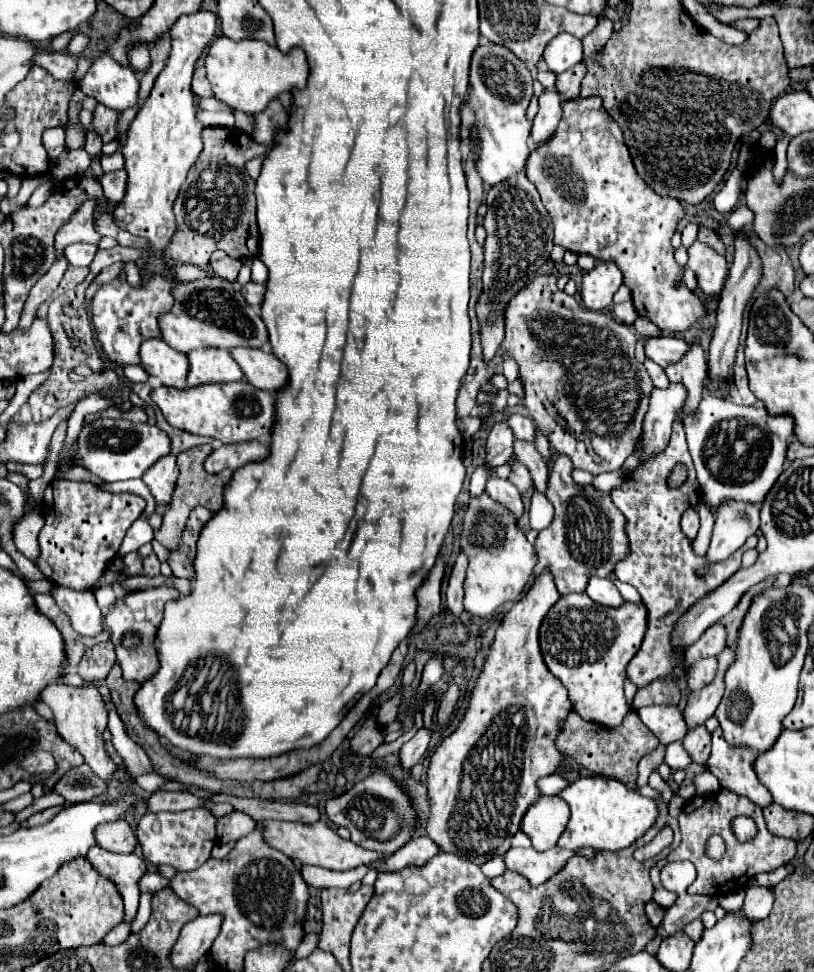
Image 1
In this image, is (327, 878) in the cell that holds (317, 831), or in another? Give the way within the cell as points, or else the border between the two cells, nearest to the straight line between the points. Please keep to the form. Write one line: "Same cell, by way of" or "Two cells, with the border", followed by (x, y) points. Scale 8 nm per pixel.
Two cells, with the border (303, 865), (322, 867), (331, 871), (337, 871), (337, 873), (345, 873), (347, 871), (352, 871), (353, 869), (367, 868)

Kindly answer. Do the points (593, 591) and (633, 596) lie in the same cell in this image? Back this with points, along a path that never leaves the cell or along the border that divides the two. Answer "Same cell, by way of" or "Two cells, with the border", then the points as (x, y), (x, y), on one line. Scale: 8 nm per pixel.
Two cells, with the border (609, 578), (612, 579), (612, 582), (620, 591), (620, 594), (622, 595), (622, 598), (624, 598), (625, 602)

